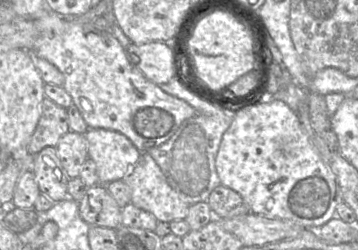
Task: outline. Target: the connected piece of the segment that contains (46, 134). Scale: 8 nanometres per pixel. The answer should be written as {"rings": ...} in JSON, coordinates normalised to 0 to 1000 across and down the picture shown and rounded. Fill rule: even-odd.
{"rings":[[[123,388],[115,420],[115,460],[73,584],[73,608],[101,620],[126,588],[156,588],[170,548],[193,524],[187,440]]]}

